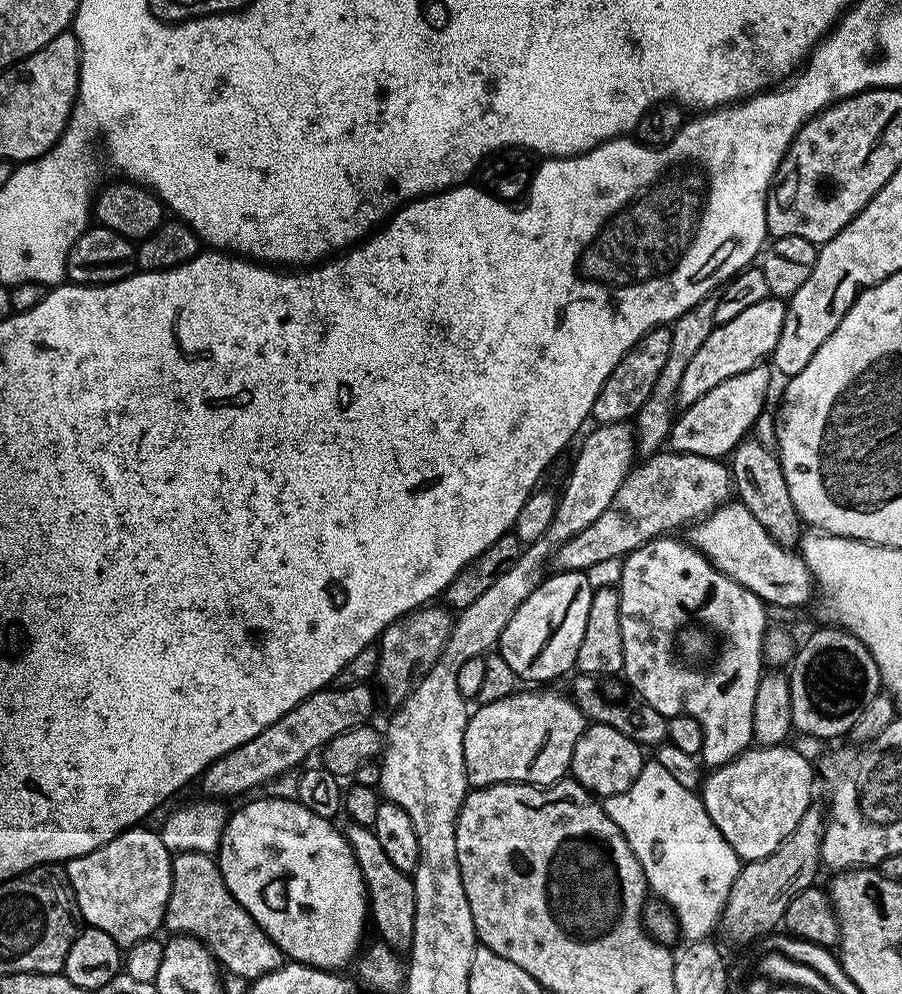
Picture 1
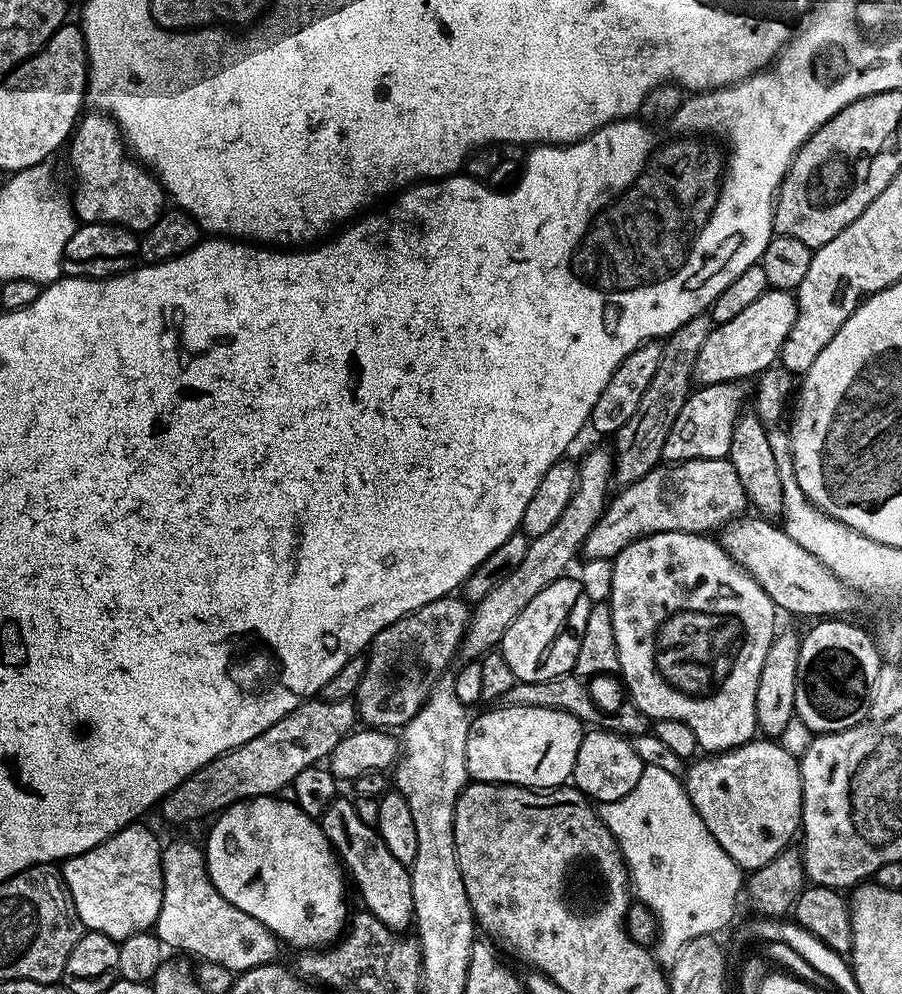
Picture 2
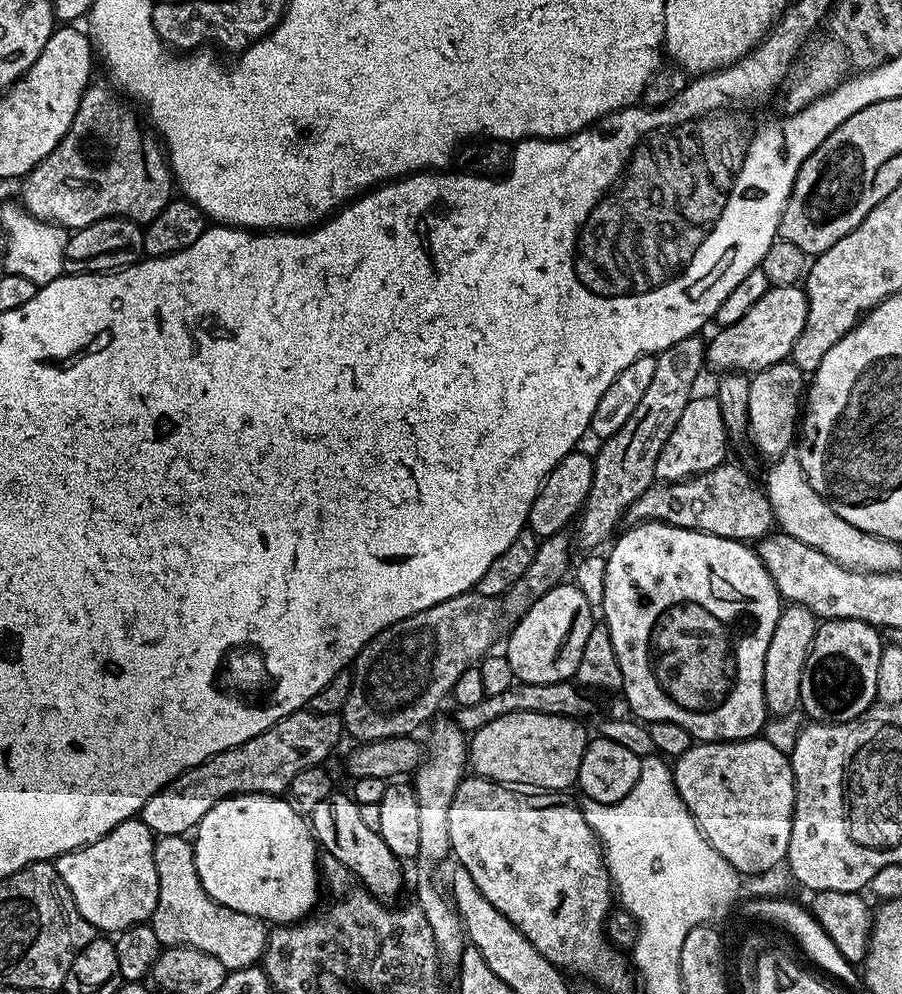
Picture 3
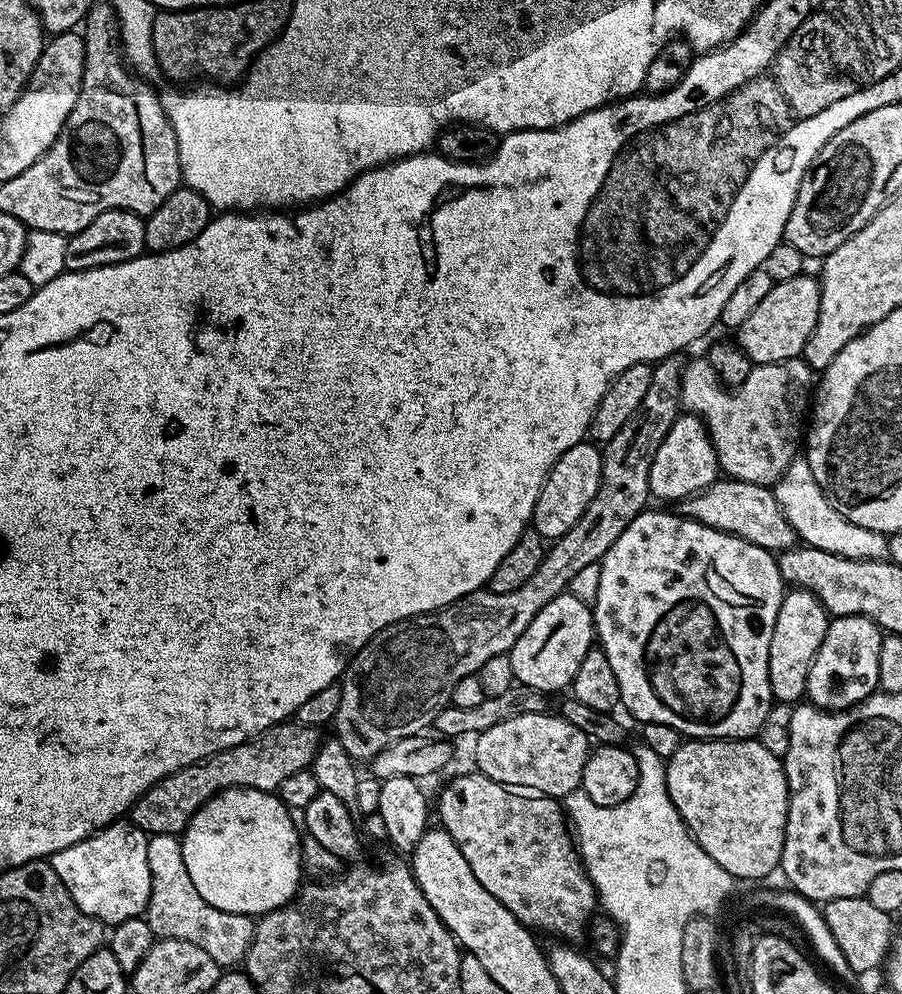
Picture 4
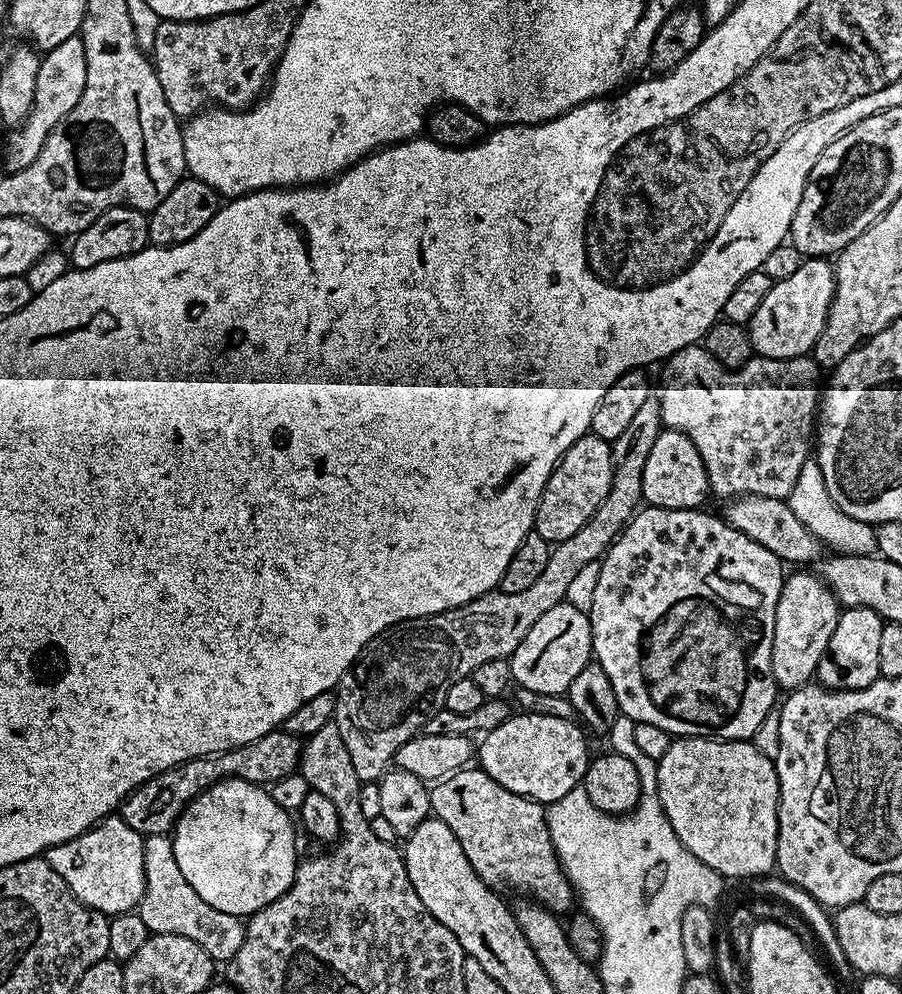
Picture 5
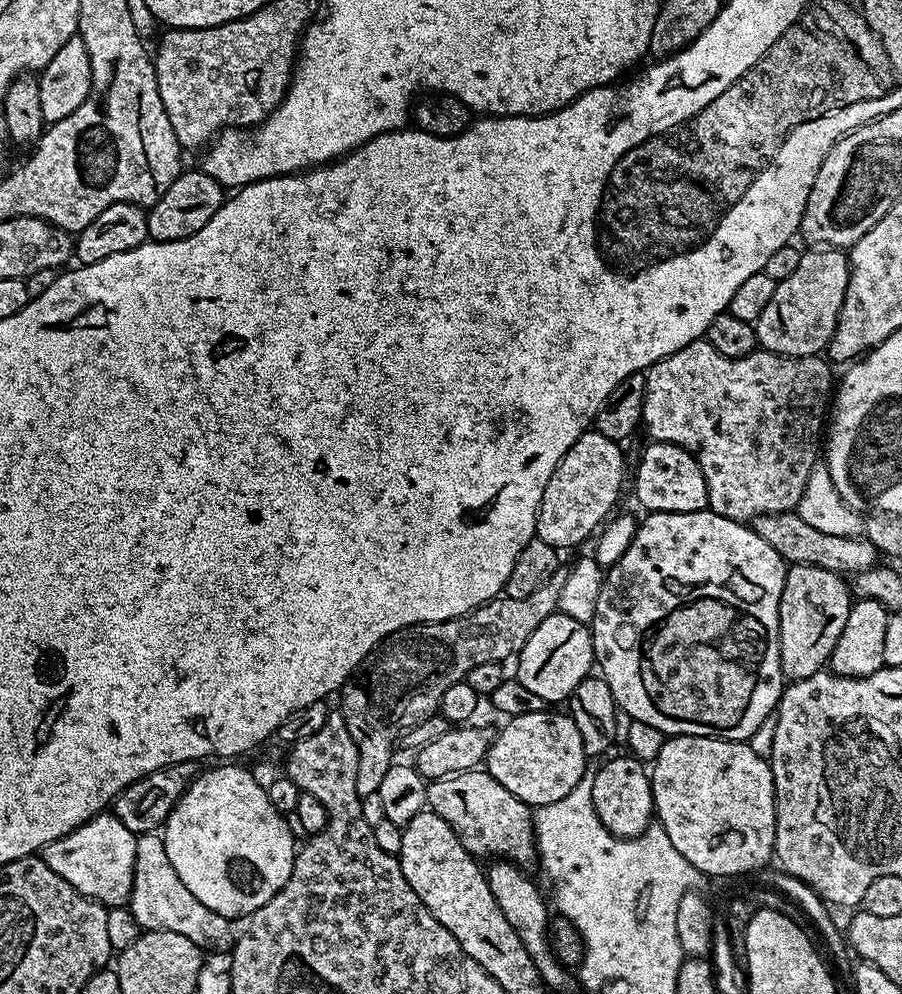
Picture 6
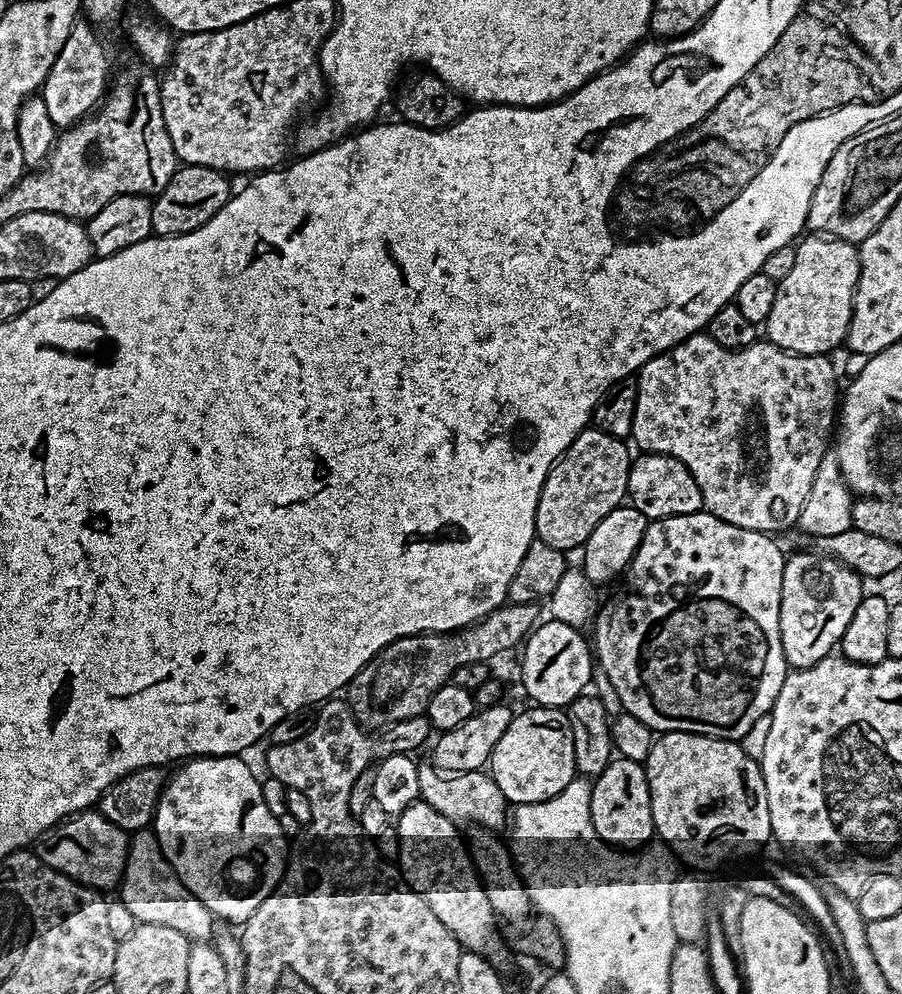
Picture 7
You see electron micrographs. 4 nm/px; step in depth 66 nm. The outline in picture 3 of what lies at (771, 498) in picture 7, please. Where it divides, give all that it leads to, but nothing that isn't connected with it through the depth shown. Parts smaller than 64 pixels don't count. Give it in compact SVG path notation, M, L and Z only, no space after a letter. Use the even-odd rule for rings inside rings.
M791 359L755 373L751 377L748 403L748 436L764 456L775 458L789 451L798 436L802 405L806 400L806 374Z

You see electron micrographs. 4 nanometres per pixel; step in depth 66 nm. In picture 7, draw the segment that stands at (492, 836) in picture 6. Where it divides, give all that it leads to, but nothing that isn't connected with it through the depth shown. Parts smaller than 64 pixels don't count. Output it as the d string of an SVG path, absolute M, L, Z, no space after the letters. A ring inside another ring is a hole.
M421 763L418 767L418 786L420 800L434 806L442 818L457 826L475 826L500 830L510 820L510 805L508 799L498 790L498 782L494 782L487 771L457 772L441 774L431 763Z

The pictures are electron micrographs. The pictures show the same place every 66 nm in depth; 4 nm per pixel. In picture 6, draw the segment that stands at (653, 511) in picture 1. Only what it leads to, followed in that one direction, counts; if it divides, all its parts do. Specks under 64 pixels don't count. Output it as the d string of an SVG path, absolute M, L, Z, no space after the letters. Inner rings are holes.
M796 510L758 516L751 521L750 526L760 535L762 542L770 542L770 546L774 546L774 550L778 550L778 554L789 565L809 564L831 572L855 574L877 567L878 564L876 547L863 536L837 538L834 534L822 534L822 530L814 530L814 526L802 522Z

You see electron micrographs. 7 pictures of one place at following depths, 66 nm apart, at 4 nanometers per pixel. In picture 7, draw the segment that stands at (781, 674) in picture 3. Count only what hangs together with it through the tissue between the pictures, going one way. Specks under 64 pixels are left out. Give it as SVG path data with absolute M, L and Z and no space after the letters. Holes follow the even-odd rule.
M796 550L785 559L782 570L782 598L780 599L780 637L782 650L789 669L809 668L822 658L833 655L840 639L846 634L846 626L850 626L850 618L854 618L854 610L858 610L861 600L866 595L865 581L852 568L847 568L829 556L811 550Z

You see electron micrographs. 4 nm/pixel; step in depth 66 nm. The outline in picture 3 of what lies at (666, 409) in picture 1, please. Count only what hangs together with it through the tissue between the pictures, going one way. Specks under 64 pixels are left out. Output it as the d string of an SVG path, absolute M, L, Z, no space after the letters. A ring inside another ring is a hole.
M699 335L687 336L682 343L659 352L654 366L654 379L650 381L642 402L638 402L638 410L630 414L626 426L622 426L618 434L603 441L599 445L601 448L594 452L596 465L590 494L575 525L577 542L588 548L584 550L599 549L596 548L599 544L607 545L617 531L616 523L620 516L622 520L629 506L647 488L657 483L658 454L662 454L666 438L670 438L678 418L682 418L682 410L686 410L688 403L693 400L692 387L695 386L700 371L705 371L706 368L706 344L700 339Z

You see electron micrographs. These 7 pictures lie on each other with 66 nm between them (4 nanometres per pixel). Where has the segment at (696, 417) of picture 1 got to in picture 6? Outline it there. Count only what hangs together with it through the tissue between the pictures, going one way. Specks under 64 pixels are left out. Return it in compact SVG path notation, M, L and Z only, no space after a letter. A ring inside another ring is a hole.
M652 442L636 464L636 500L648 512L703 512L708 508L706 478L686 449L670 442Z

